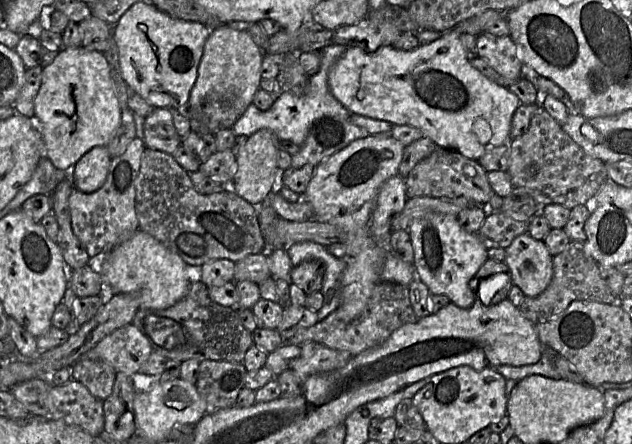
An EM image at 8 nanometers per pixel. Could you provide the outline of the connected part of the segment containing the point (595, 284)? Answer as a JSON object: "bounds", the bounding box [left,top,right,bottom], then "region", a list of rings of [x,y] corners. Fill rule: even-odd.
{"bounds":[518,241,616,324],"region":[[[570,241],[564,251],[553,256],[553,278],[548,287],[536,297],[526,296],[518,308],[524,317],[539,324],[563,312],[573,301],[612,304],[616,297],[602,278],[599,264],[588,252],[585,241]]]}

